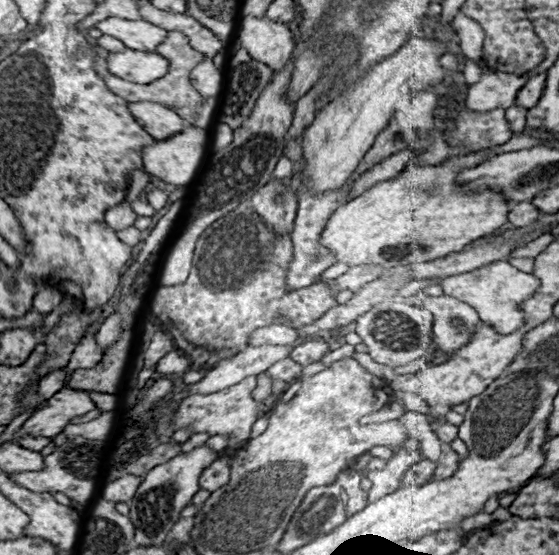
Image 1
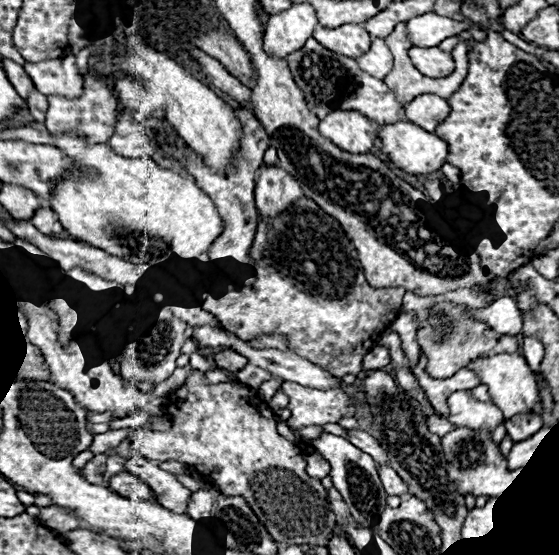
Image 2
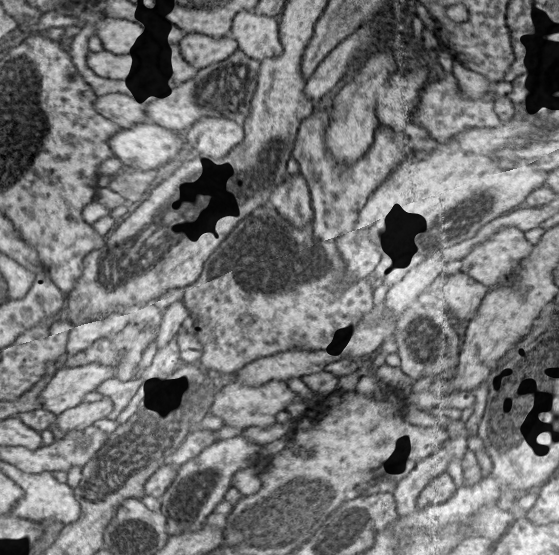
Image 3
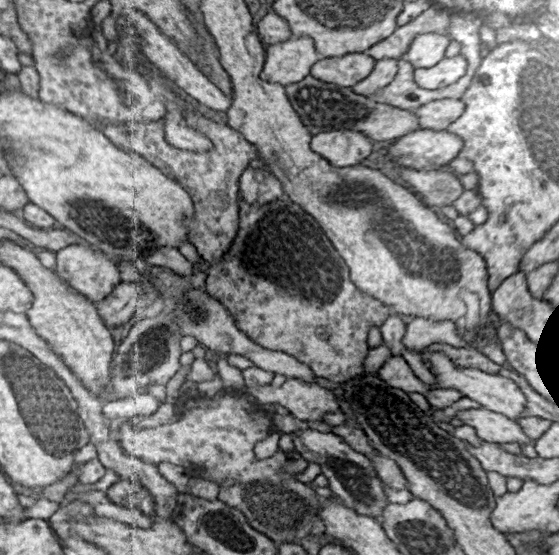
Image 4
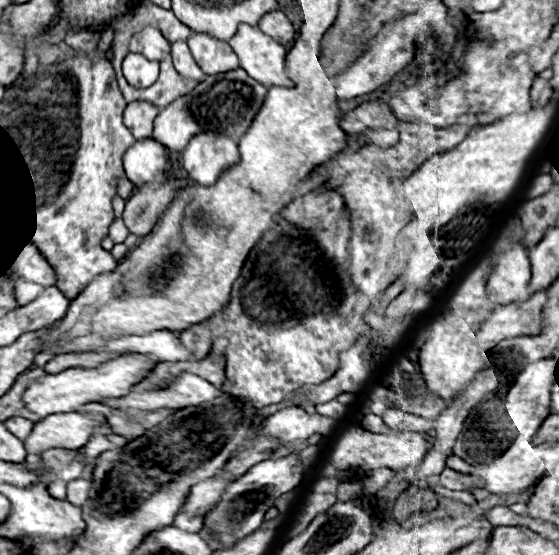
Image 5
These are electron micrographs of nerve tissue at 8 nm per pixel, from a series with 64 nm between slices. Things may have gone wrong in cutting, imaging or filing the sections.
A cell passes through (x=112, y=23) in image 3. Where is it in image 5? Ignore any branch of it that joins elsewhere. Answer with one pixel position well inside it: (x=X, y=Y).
(x=155, y=46)

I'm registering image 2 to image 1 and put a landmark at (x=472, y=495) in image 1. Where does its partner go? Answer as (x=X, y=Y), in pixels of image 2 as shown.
(x=63, y=497)

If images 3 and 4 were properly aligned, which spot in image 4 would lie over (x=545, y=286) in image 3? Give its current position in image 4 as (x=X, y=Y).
(x=34, y=310)

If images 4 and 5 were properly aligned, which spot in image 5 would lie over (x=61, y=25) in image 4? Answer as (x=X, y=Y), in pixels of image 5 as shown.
(x=504, y=37)

